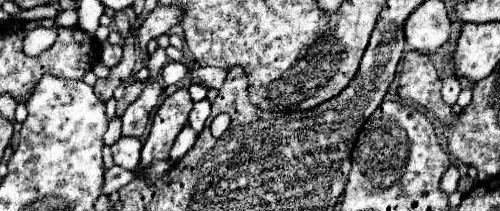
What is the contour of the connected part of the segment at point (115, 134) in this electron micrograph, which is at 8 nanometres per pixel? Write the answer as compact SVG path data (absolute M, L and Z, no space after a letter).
M114 118L110 120L108 124L108 130L104 134L104 144L107 146L113 145L122 134L120 134L120 126L122 126L122 121L120 118Z

